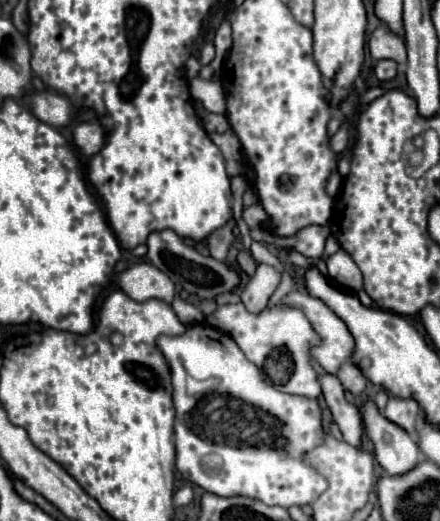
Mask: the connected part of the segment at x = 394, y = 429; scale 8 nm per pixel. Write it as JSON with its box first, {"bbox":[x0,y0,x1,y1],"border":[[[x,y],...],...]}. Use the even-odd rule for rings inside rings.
{"bbox":[362,400,420,476],"border":[[[372,400],[364,402],[362,424],[368,438],[374,442],[376,462],[388,474],[396,476],[398,472],[408,472],[418,464],[420,452],[412,436],[398,424],[390,422]]]}

